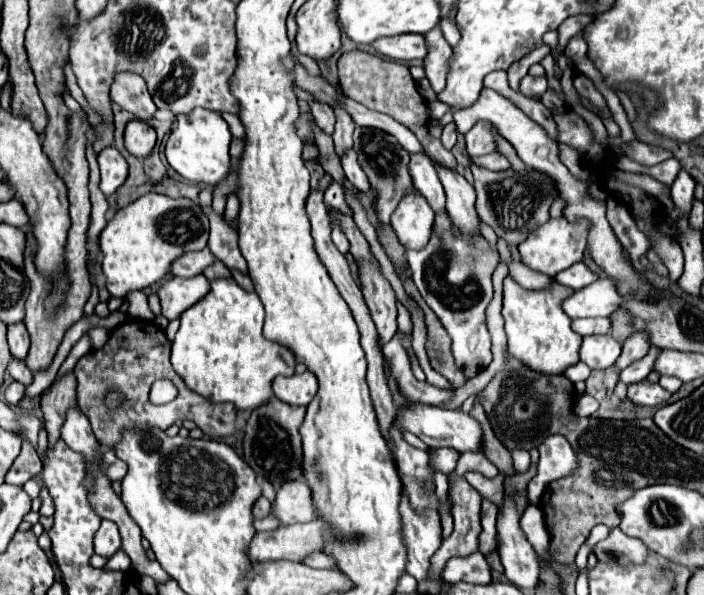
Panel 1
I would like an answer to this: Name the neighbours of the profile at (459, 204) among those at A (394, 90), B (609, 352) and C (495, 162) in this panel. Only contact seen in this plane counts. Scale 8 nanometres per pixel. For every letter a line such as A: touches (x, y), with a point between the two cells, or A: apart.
A: touches (444, 166)
B: apart
C: apart

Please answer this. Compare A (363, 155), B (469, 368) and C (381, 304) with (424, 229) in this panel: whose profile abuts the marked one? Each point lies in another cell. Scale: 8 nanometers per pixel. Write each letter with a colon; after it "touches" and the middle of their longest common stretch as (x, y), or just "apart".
A: touches (398, 205)
B: touches (427, 241)
C: apart

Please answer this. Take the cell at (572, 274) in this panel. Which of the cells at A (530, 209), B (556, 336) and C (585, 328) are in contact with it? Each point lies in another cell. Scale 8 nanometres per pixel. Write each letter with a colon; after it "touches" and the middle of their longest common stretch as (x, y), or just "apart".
A: apart
B: touches (564, 285)
C: apart

